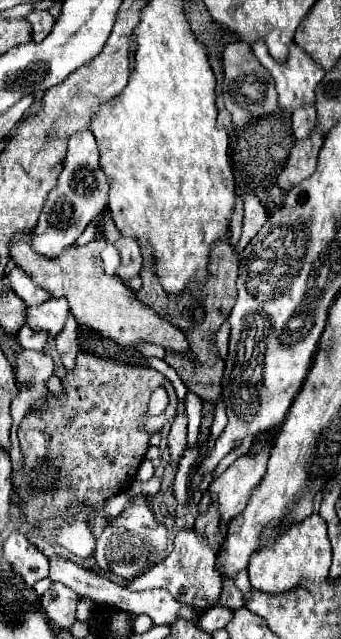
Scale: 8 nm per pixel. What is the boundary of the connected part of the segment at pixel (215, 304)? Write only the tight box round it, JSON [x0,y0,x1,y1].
[137,234,239,400]

